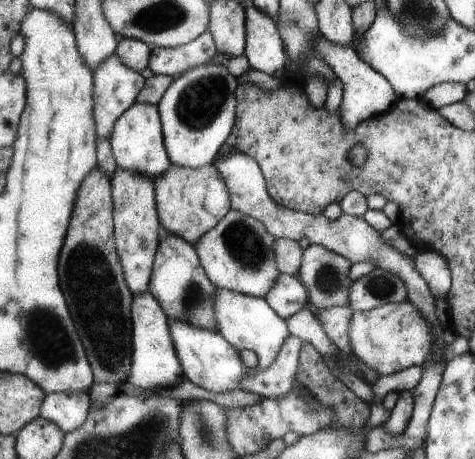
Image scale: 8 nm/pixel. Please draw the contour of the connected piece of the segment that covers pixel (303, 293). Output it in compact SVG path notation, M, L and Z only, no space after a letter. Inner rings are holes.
M282 275L265 300L284 319L290 318L306 308L313 308L307 290L297 276Z

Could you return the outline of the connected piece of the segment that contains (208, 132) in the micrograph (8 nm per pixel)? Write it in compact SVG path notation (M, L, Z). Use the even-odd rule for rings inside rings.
M210 64L210 66L201 65L189 69L183 75L177 76L168 86L158 106L168 157L173 164L194 169L215 163L224 144L230 139L238 119L238 98L235 92L239 89L239 84L237 78L228 72L225 64Z

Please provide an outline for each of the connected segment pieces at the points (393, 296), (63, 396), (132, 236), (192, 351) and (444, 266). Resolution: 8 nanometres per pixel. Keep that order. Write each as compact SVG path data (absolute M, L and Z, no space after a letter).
M376 268L356 280L351 292L350 308L353 312L368 311L386 305L410 300L408 286L394 272Z
M89 392L50 393L43 405L42 418L56 422L66 432L82 428L92 412L92 400Z
M119 168L112 179L115 186L115 236L121 260L127 272L128 284L133 294L144 294L150 290L155 258L162 239L162 222L159 220L155 200L155 180L134 174L132 170Z
M171 320L171 336L175 341L176 353L183 362L186 379L209 392L224 393L232 390L242 390L250 393L257 393L260 396L271 397L277 394L282 388L287 388L295 383L295 377L299 369L299 355L302 349L302 340L291 336L284 348L268 368L260 366L246 367L240 350L236 349L222 334L196 328L184 320Z
M420 250L412 260L435 300L446 298L451 292L451 270L445 257L438 252Z

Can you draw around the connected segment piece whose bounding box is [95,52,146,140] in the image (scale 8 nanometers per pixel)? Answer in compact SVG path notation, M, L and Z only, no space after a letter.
M118 52L106 64L102 64L102 68L98 68L95 78L95 114L99 138L112 140L118 120L135 104L140 90L146 86L146 78L126 66L125 62L120 60Z

